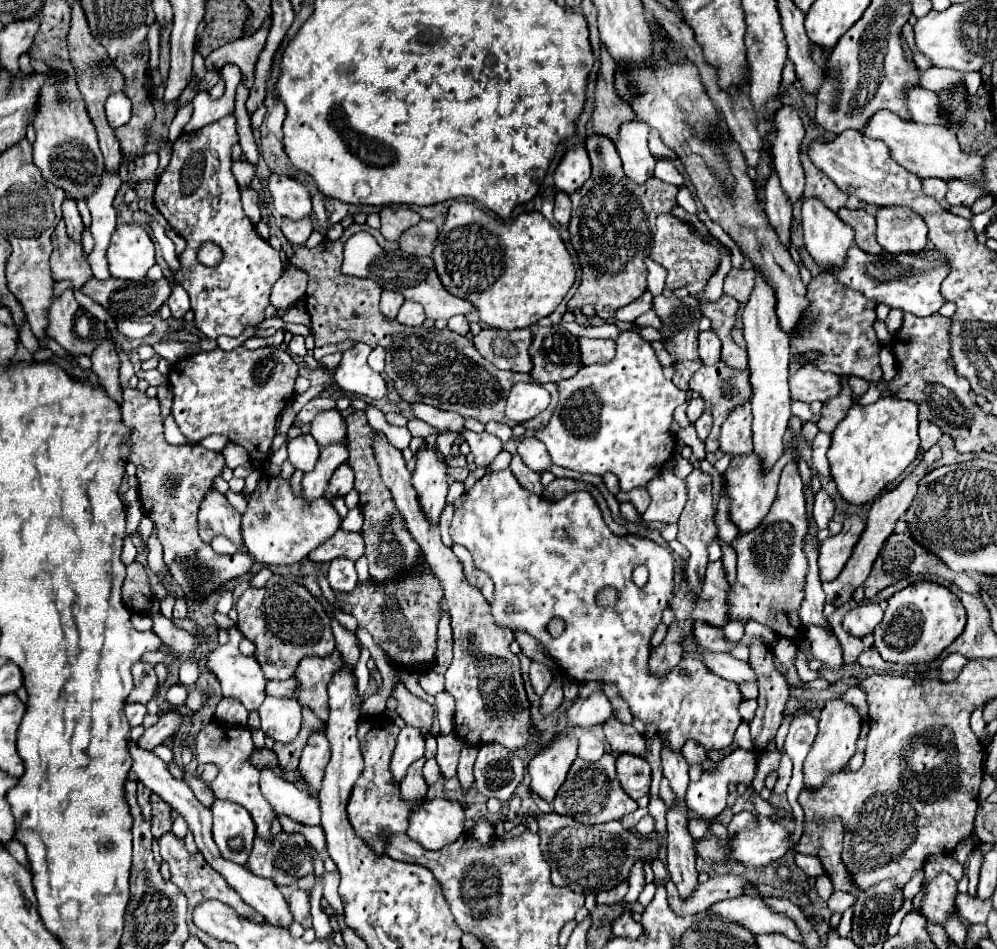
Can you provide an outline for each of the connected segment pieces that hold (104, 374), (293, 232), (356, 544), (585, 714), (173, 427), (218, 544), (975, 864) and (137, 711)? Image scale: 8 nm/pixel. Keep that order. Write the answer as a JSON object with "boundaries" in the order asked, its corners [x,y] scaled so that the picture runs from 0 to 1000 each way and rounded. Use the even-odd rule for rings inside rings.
{"boundaries":[[[[111,351],[105,353],[105,359],[91,372],[91,383],[93,391],[99,395],[101,408],[105,408],[107,416],[113,418],[119,427],[123,425],[123,414],[119,406],[119,376],[117,376],[117,359],[113,357]]],[[[288,229],[282,235],[282,243],[284,248],[292,254],[292,256],[306,256],[314,243],[314,235],[310,229],[304,229],[302,233],[290,233]]],[[[340,557],[332,568],[328,568],[322,576],[314,579],[308,587],[318,593],[334,591],[338,587],[348,587],[352,591],[358,591],[366,585],[366,572],[362,566],[362,560],[346,560]]],[[[605,728],[595,730],[593,734],[577,734],[567,749],[567,756],[573,766],[595,768],[605,764],[615,753],[613,741]]],[[[170,435],[168,442],[165,442],[165,463],[168,463],[168,467],[172,467],[172,469],[190,467],[190,465],[182,458],[182,454],[180,453],[178,446],[174,444],[174,437],[172,437],[172,435]]],[[[224,564],[216,566],[216,568],[212,570],[212,576],[214,576],[214,581],[220,583],[220,585],[234,585],[234,583],[238,583],[238,576],[236,576],[228,566],[224,566]]],[[[980,895],[970,911],[970,924],[972,924],[972,945],[978,947],[980,941],[980,928],[982,928],[982,916],[984,916],[984,895]]],[[[127,741],[123,749],[125,749],[125,753],[127,753],[127,760],[129,760],[131,768],[135,768],[137,764],[141,764],[141,762],[143,762],[143,756],[145,756],[145,751],[147,751],[145,743],[139,743],[139,741]]]]}

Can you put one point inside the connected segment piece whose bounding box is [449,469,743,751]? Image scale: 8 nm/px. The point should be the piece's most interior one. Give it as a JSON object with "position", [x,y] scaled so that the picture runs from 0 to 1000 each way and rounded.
{"position":[552,589]}

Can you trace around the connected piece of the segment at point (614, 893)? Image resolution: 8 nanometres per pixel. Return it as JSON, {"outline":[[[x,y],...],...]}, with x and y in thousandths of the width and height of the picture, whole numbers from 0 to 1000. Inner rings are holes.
{"outline":[[[627,928],[627,930],[623,930],[623,933],[619,933],[619,935],[611,937],[611,939],[605,939],[605,941],[599,943],[599,952],[607,952],[607,954],[619,952],[619,949],[623,949],[627,945],[629,937],[631,937],[631,930]]]}

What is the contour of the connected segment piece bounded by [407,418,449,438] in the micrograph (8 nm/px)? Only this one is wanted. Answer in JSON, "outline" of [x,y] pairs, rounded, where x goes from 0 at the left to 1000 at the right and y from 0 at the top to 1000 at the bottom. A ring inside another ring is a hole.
{"outline":[[[415,440],[411,443],[408,447],[408,451],[410,452],[413,460],[424,460],[427,462],[430,457],[445,457],[450,454],[439,453],[433,450],[432,448],[426,446],[425,444]]]}

